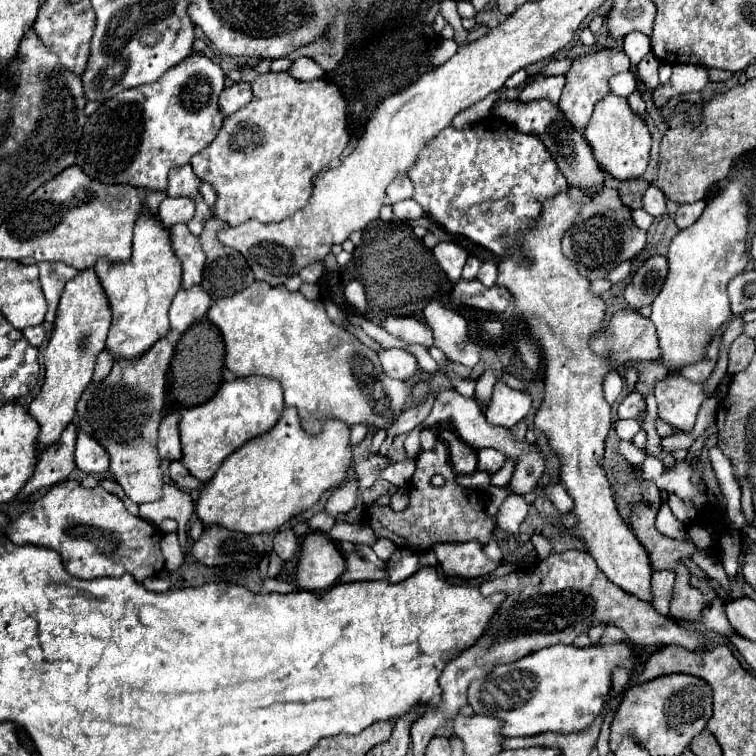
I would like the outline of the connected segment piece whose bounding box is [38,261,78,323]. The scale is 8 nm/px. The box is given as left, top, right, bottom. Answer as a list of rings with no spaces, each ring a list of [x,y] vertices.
[[[48,261],[38,263],[38,267],[40,267],[40,285],[48,303],[46,321],[54,323],[62,289],[72,277],[78,275],[78,269],[72,269],[70,265],[64,265],[64,263],[48,263]]]

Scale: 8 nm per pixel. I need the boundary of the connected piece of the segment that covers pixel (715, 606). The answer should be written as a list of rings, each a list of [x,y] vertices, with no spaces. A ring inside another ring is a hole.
[[[714,599],[710,605],[706,605],[696,621],[680,619],[680,623],[690,623],[690,625],[692,625],[692,623],[698,623],[698,625],[702,625],[704,629],[714,631],[714,633],[718,633],[718,635],[722,635],[722,637],[726,637],[726,639],[736,633],[736,631],[728,625],[728,619],[726,619],[726,613],[724,613],[724,601],[722,601],[722,599]]]

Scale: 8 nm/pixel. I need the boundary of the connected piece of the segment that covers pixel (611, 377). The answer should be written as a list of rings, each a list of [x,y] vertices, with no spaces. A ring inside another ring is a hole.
[[[618,371],[608,373],[602,389],[604,389],[604,397],[606,397],[606,401],[608,401],[610,405],[620,397],[620,389],[622,389],[622,387],[624,387],[624,377],[622,377]]]

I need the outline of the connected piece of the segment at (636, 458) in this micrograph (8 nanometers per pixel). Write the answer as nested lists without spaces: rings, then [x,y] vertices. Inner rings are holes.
[[[621,441],[618,450],[631,465],[641,465],[647,457],[645,450],[638,449],[631,441]]]

